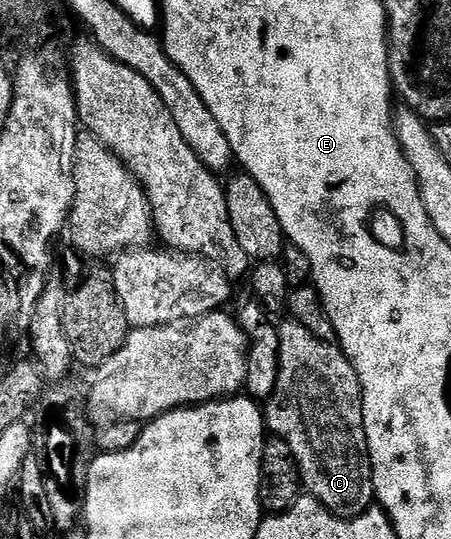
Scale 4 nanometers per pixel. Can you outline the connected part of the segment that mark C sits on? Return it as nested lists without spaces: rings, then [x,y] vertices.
[[[295,318],[285,321],[278,328],[277,385],[262,408],[267,431],[272,436],[282,437],[286,446],[290,446],[300,471],[303,491],[313,496],[322,506],[326,506],[326,510],[330,510],[335,516],[340,516],[343,520],[353,520],[373,507],[376,495],[362,418],[362,394],[358,374],[346,354],[331,339],[328,341],[328,338],[317,334]]]

